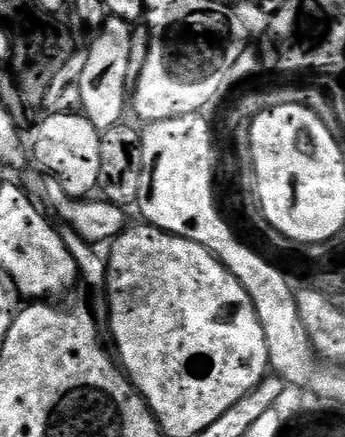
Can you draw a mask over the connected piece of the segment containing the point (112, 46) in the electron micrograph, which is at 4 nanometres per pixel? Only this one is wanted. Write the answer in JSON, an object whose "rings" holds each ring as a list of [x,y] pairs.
{"rings":[[[108,17],[95,32],[96,40],[87,48],[86,69],[82,69],[79,87],[82,95],[82,114],[96,126],[99,132],[110,129],[125,118],[126,100],[130,89],[126,85],[126,69],[130,69],[130,41],[132,27],[124,19]]]}

